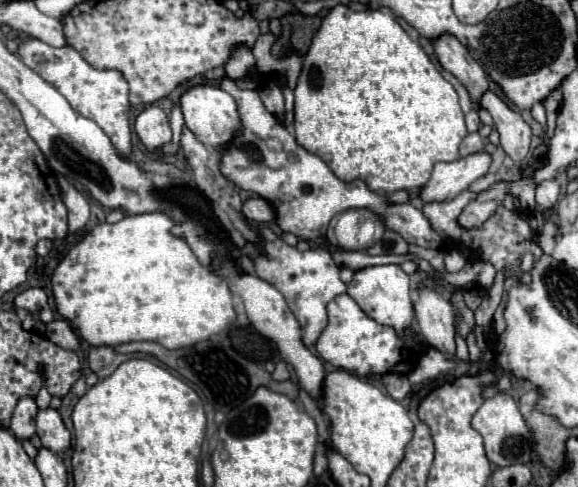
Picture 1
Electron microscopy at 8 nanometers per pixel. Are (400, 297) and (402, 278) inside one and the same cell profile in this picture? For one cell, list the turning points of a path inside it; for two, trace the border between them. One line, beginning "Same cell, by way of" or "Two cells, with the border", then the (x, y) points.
Same cell, by way of (402, 288)

